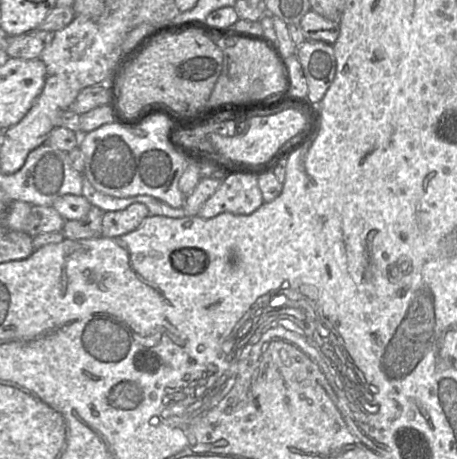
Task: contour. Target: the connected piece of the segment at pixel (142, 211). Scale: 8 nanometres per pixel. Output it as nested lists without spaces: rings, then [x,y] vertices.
[[[142,203],[131,204],[124,210],[104,212],[101,236],[113,238],[134,231],[149,215],[148,208]]]

